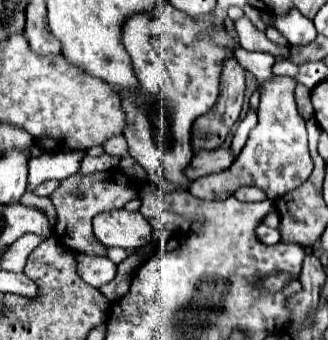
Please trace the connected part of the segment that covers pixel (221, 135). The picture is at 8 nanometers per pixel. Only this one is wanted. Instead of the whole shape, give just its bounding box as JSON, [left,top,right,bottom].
[193,56,245,150]

